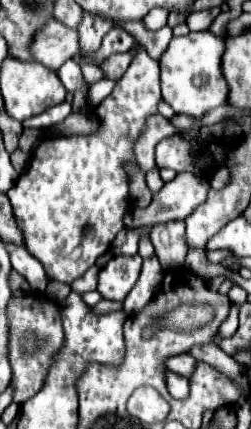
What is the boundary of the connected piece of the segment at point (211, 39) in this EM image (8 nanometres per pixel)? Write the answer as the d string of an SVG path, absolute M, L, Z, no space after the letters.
M211 31L173 37L167 51L161 57L163 101L169 103L175 113L189 115L193 119L203 119L211 109L225 105L229 99L229 85L221 71L223 53L225 53L225 39Z

